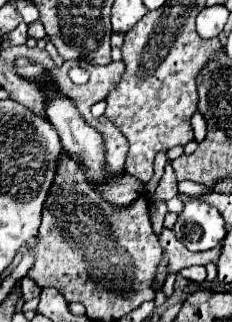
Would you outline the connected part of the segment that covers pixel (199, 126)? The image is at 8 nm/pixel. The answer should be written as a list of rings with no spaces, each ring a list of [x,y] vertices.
[[[197,112],[197,114],[193,116],[193,122],[191,122],[191,124],[193,124],[195,140],[197,140],[197,142],[201,142],[201,140],[203,140],[207,134],[206,120],[203,120],[203,118],[201,118],[201,114]]]

